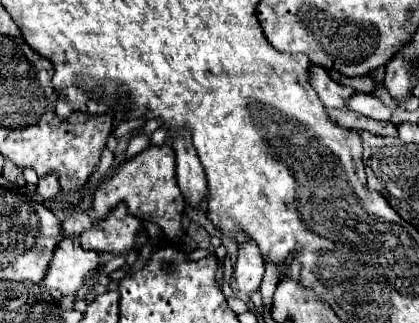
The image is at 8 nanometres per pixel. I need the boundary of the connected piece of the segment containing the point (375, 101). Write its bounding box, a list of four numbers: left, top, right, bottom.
[348,93,392,123]

